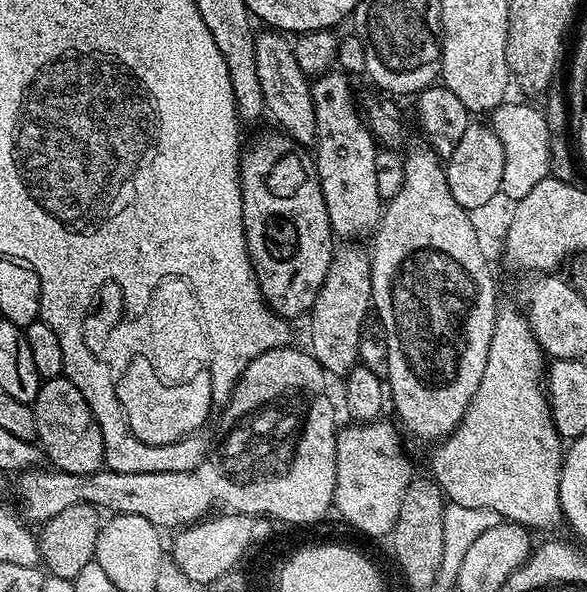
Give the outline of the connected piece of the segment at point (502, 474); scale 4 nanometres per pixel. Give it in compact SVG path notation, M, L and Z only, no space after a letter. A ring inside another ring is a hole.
M507 308L496 315L493 342L489 342L489 362L485 362L481 386L477 386L477 394L473 394L458 426L432 448L435 449L431 452L429 472L450 503L493 510L504 521L528 530L555 528L564 523L559 491L565 444L555 428L551 405L547 402L545 353L522 311Z

